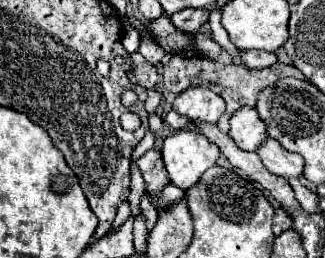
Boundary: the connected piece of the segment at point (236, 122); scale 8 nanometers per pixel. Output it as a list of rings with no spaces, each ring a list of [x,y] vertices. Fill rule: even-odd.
[[[254,108],[238,110],[230,118],[230,136],[242,150],[256,152],[268,138],[266,126],[260,122],[260,116]]]

